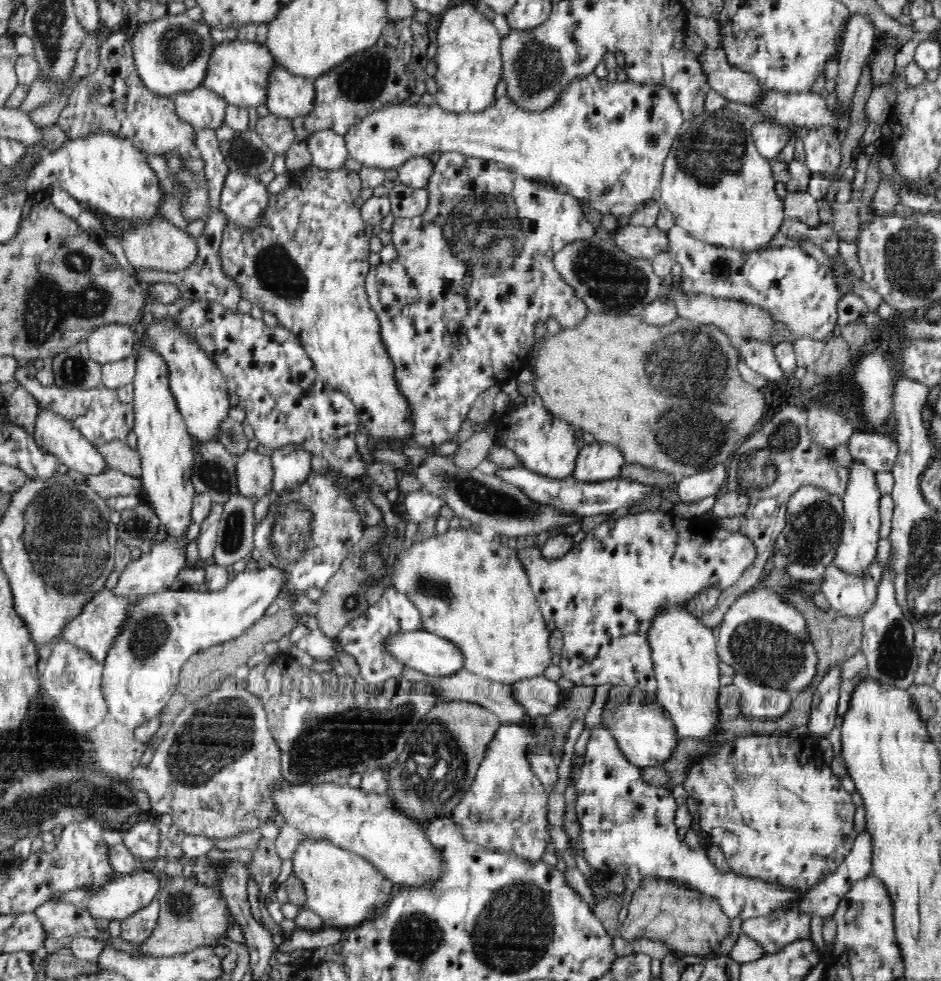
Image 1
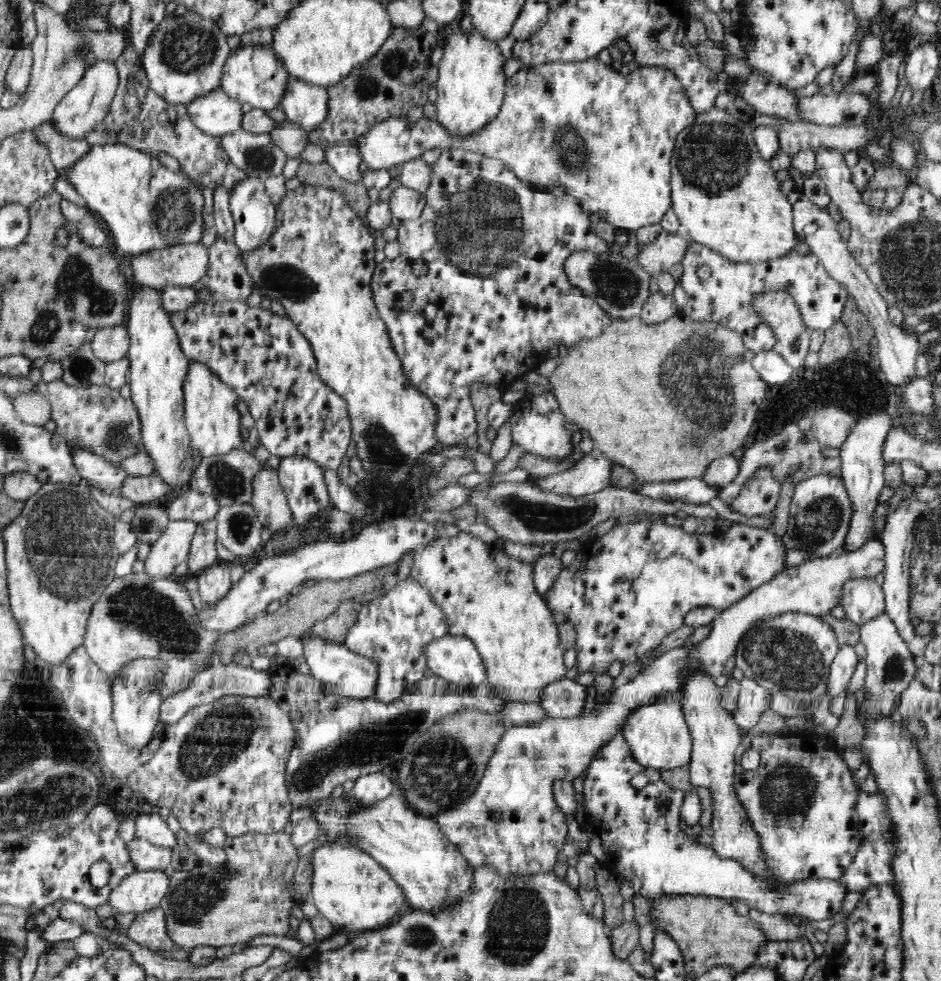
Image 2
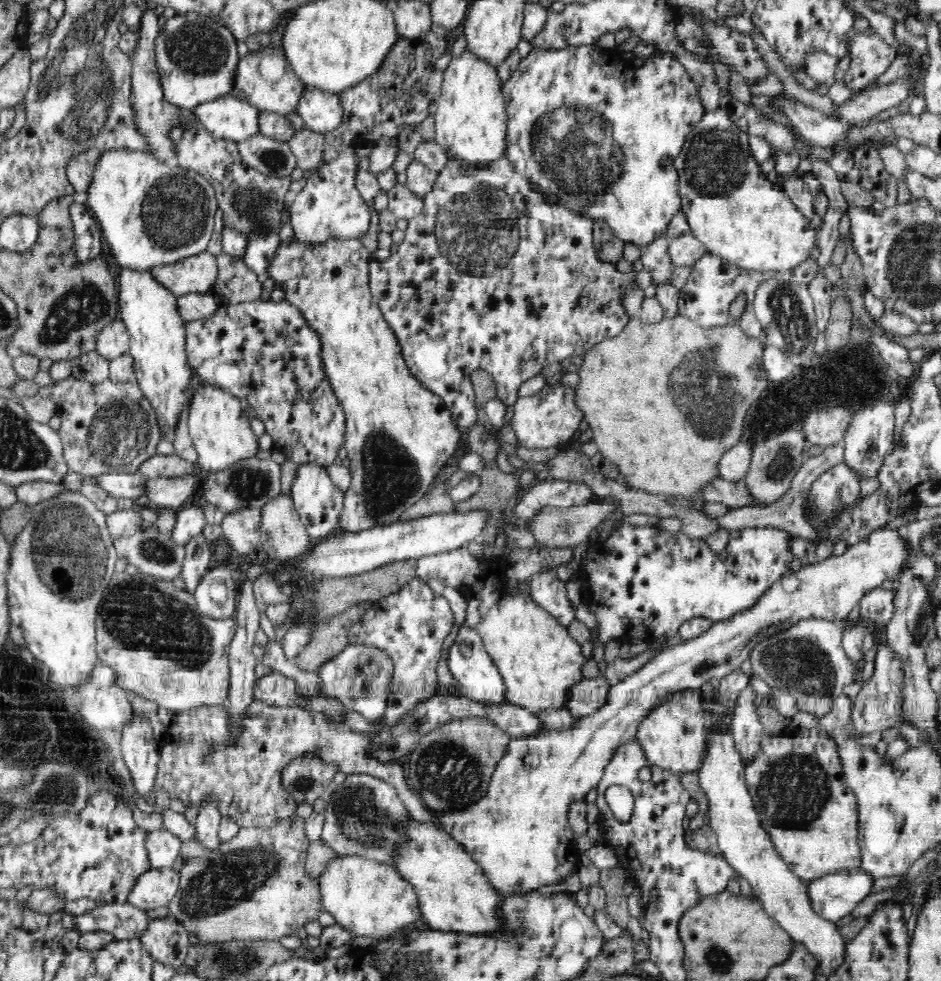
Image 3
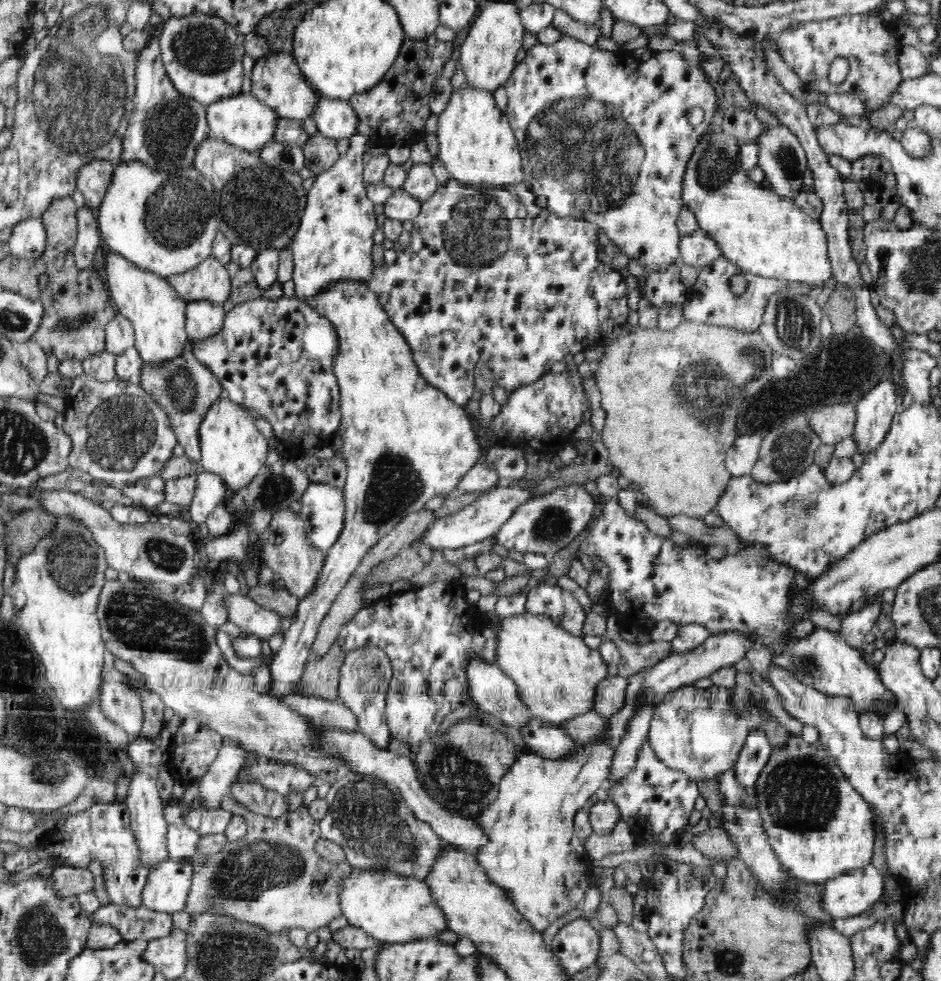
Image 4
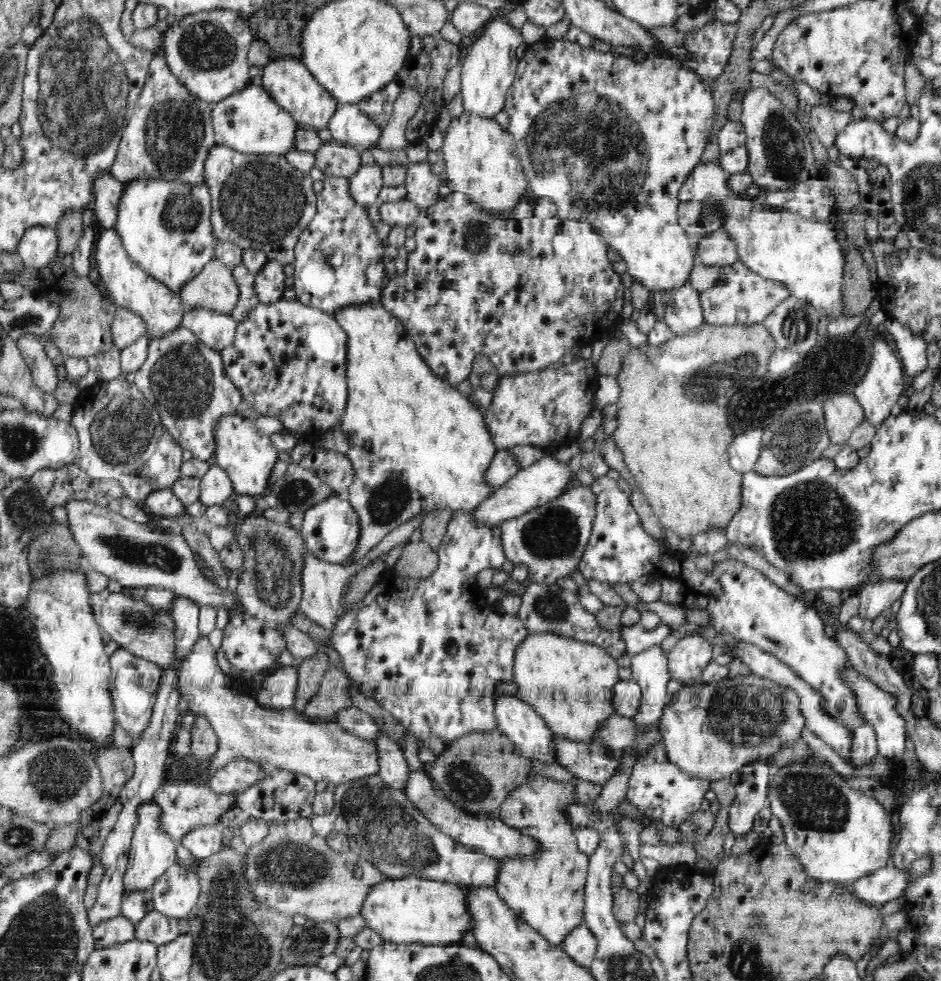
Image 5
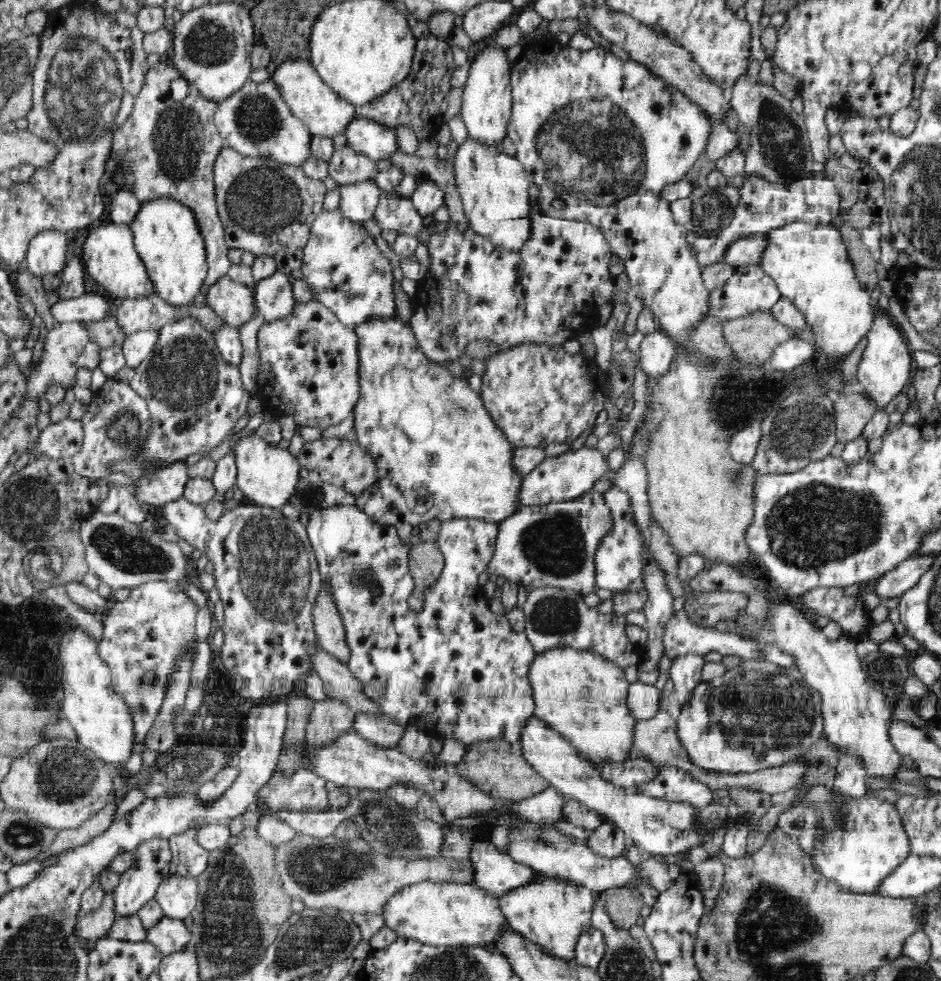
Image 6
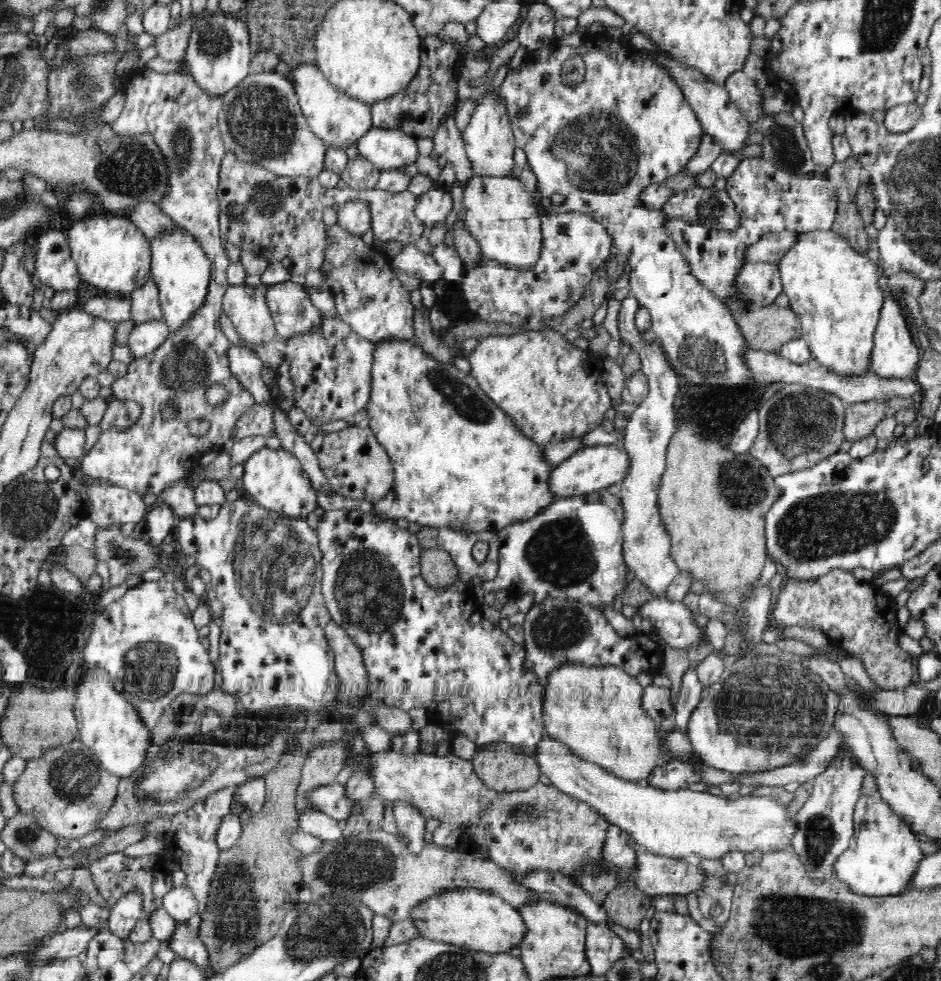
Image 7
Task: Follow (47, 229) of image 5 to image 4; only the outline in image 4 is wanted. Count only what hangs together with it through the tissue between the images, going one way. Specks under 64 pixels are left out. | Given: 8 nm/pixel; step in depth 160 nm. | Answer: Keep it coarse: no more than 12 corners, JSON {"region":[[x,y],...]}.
{"region":[[40,217],[18,223],[7,244],[11,256],[31,260],[45,254]]}

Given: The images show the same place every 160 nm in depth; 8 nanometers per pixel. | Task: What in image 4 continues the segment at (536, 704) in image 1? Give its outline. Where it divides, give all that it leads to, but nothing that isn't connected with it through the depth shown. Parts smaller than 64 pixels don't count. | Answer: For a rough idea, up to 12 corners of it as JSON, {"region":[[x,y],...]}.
{"region":[[608,677],[596,688],[594,711],[610,717],[626,706],[630,679]]}

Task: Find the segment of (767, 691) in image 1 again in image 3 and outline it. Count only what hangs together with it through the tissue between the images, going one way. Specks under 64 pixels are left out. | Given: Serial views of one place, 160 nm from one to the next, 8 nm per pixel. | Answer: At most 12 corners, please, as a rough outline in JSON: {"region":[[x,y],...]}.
{"region":[[750,683],[734,702],[733,745],[745,766],[758,758],[766,731]]}

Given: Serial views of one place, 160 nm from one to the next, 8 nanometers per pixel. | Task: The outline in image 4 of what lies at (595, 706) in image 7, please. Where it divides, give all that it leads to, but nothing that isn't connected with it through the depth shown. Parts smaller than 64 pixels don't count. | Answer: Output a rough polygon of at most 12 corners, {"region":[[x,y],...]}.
{"region":[[547,616],[502,619],[496,664],[533,718],[594,711],[608,664]]}

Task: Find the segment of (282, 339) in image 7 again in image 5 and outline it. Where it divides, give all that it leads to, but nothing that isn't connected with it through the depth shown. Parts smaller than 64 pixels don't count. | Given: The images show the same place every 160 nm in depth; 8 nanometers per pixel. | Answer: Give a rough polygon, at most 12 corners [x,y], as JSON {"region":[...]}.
{"region":[[269,261],[255,276],[262,304],[282,300],[284,267]]}

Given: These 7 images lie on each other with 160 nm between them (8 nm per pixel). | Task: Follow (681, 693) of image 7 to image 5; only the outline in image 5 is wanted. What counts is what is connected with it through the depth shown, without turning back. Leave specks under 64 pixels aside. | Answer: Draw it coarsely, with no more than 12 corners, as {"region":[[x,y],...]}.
{"region":[[695,633],[667,657],[670,676],[693,686],[712,661],[712,647]]}

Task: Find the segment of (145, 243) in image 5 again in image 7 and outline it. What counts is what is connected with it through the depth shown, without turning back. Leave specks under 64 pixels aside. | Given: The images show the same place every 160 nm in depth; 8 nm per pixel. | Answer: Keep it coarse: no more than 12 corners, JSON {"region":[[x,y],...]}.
{"region":[[182,227],[152,245],[163,320],[180,332],[204,306],[205,251]]}

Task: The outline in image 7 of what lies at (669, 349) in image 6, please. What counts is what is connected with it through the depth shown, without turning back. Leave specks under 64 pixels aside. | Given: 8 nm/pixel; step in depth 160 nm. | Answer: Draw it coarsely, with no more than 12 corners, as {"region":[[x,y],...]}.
{"region":[[630,290],[620,336],[640,355],[646,398],[622,438],[623,557],[662,598],[679,573],[659,491],[677,431],[679,378],[641,339]]}

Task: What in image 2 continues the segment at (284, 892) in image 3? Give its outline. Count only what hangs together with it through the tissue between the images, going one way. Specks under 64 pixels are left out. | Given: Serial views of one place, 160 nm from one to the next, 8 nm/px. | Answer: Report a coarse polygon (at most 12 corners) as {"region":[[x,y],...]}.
{"region":[[290,832],[228,836],[221,867],[170,876],[178,948],[286,936]]}

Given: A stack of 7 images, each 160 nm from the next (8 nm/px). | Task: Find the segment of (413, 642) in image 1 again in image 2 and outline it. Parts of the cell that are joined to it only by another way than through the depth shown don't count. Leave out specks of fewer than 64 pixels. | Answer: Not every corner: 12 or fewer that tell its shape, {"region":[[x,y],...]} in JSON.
{"region":[[466,635],[427,647],[428,668],[444,682],[474,690],[486,663]]}

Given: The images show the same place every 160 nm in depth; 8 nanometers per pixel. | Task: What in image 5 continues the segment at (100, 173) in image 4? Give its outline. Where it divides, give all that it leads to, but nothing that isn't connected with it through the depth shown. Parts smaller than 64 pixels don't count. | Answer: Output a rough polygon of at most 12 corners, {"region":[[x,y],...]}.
{"region":[[109,171],[95,181],[92,208],[98,225],[112,229],[124,183]]}

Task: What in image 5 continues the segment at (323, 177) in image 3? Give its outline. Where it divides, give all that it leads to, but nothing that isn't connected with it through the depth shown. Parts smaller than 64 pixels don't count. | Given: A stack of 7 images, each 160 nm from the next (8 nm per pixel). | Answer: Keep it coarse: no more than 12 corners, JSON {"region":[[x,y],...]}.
{"region":[[325,177],[295,248],[298,300],[380,303],[384,247],[348,178]]}

